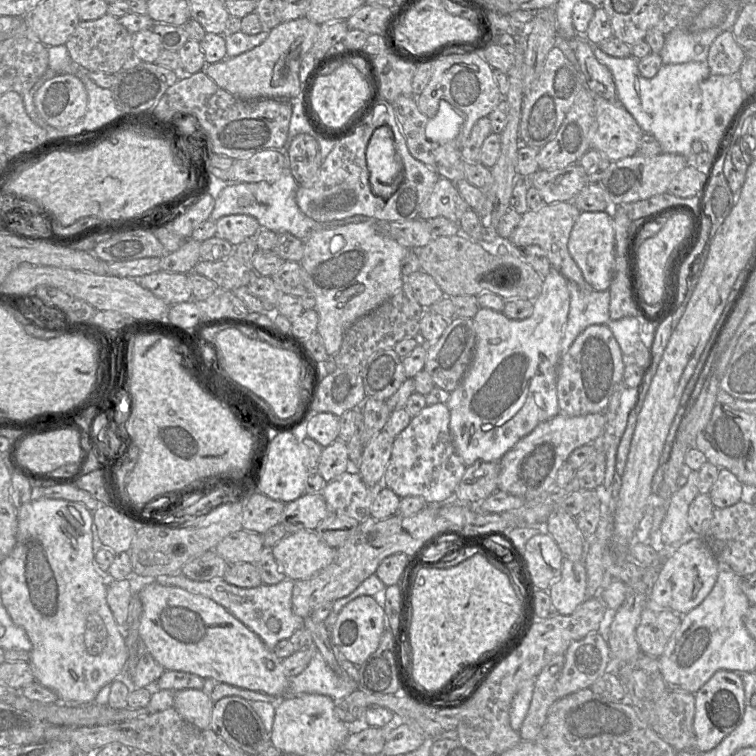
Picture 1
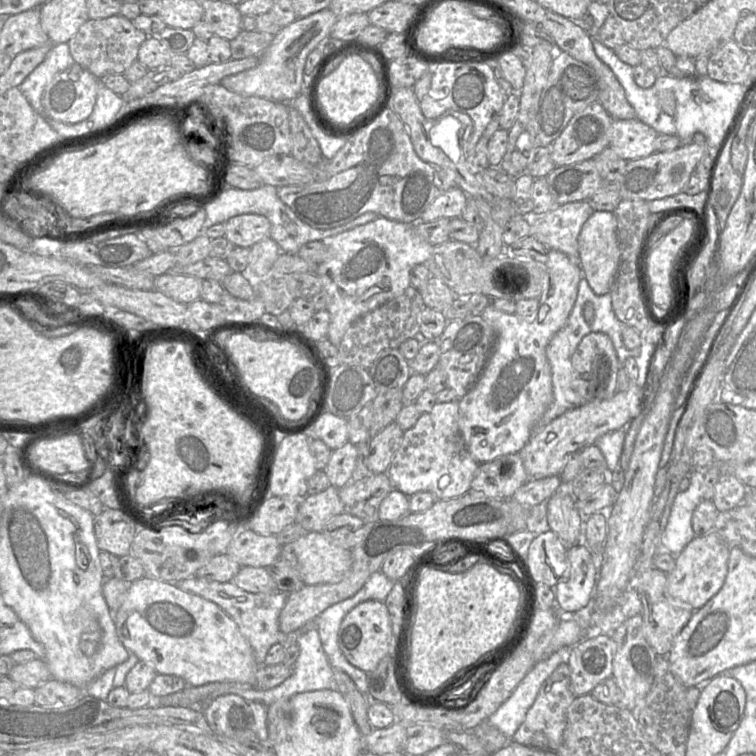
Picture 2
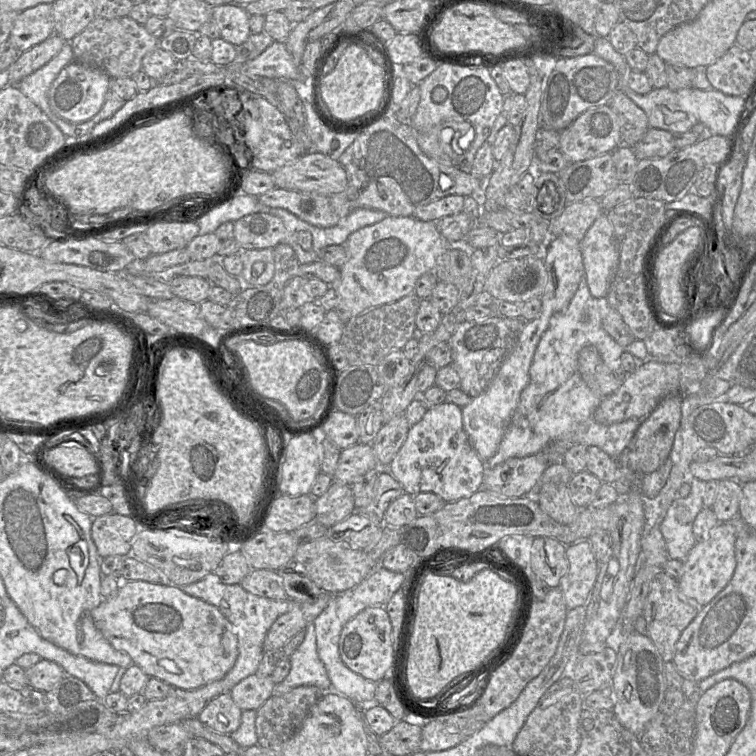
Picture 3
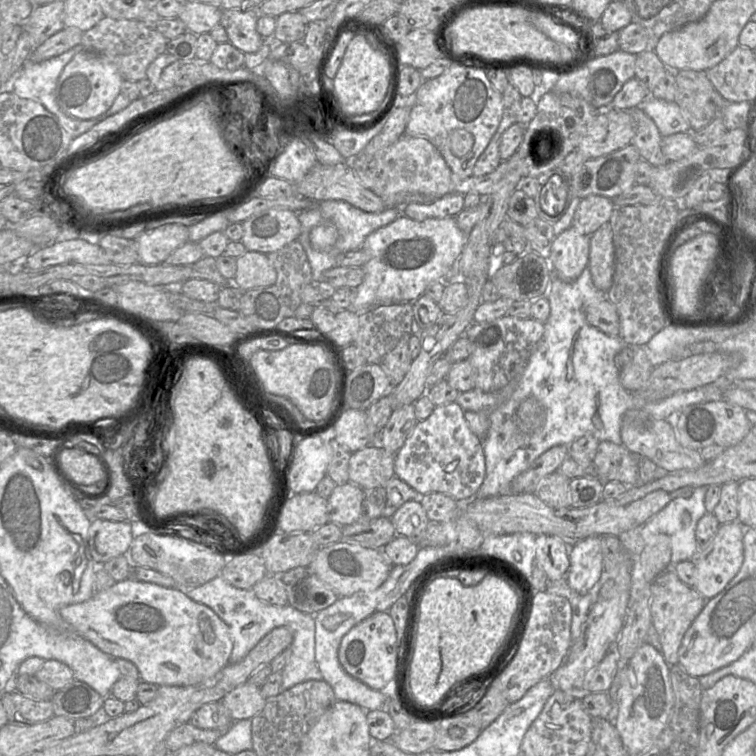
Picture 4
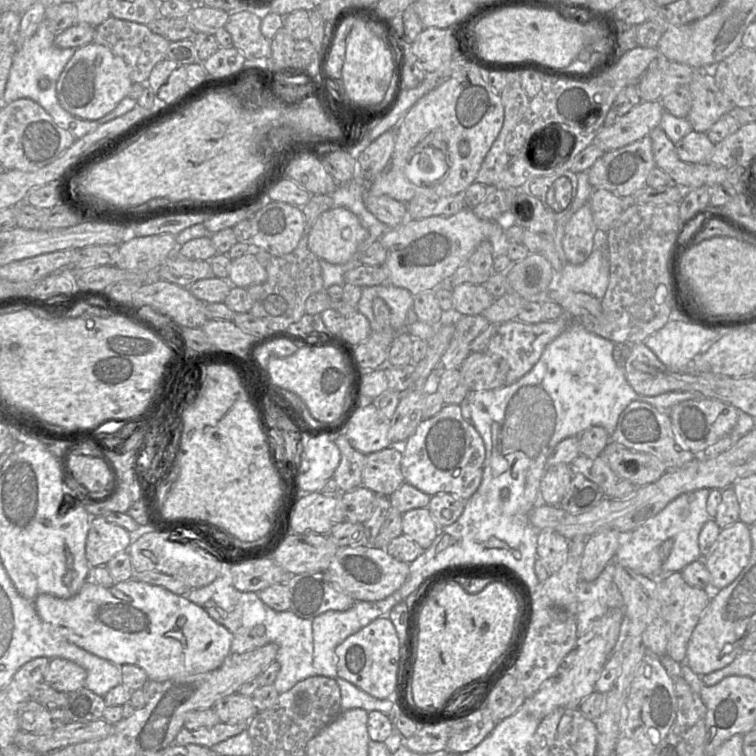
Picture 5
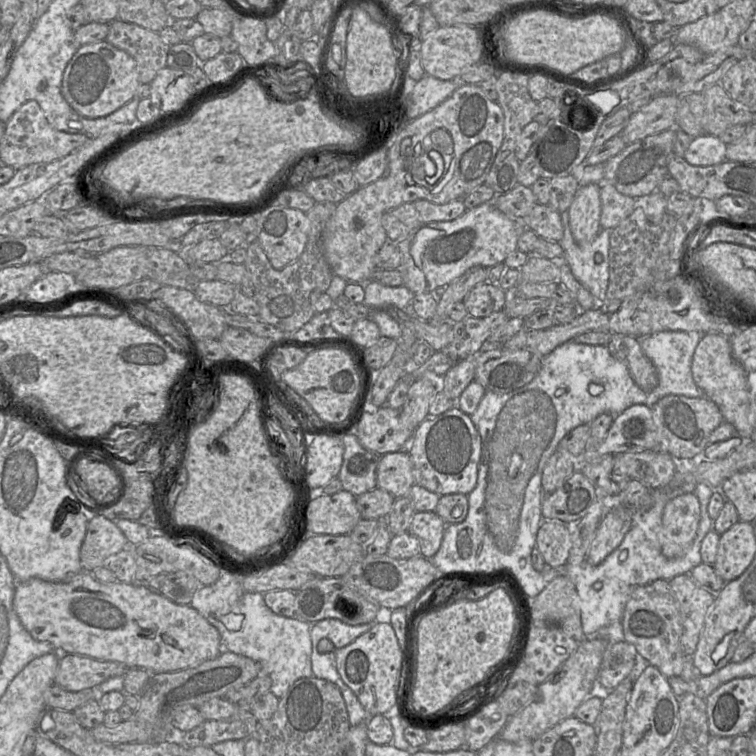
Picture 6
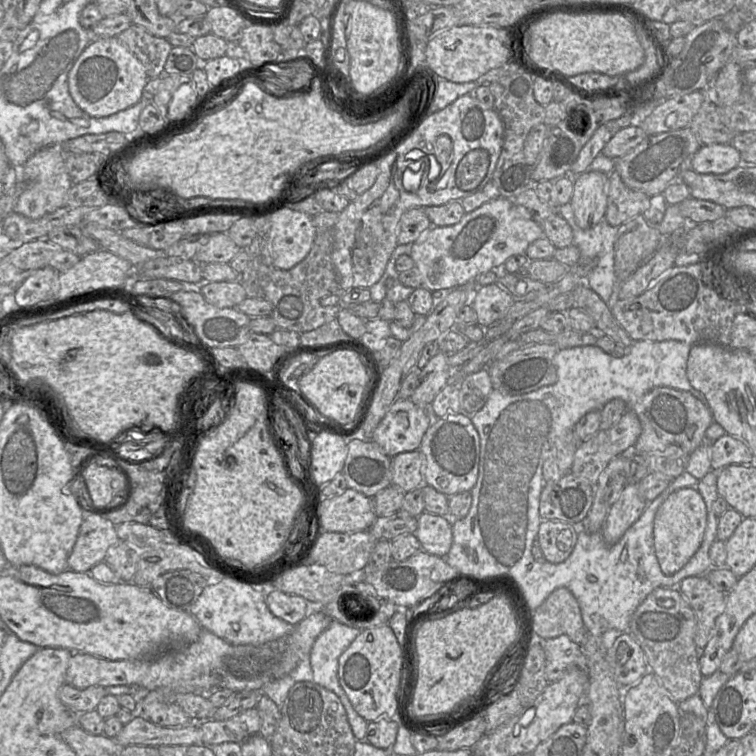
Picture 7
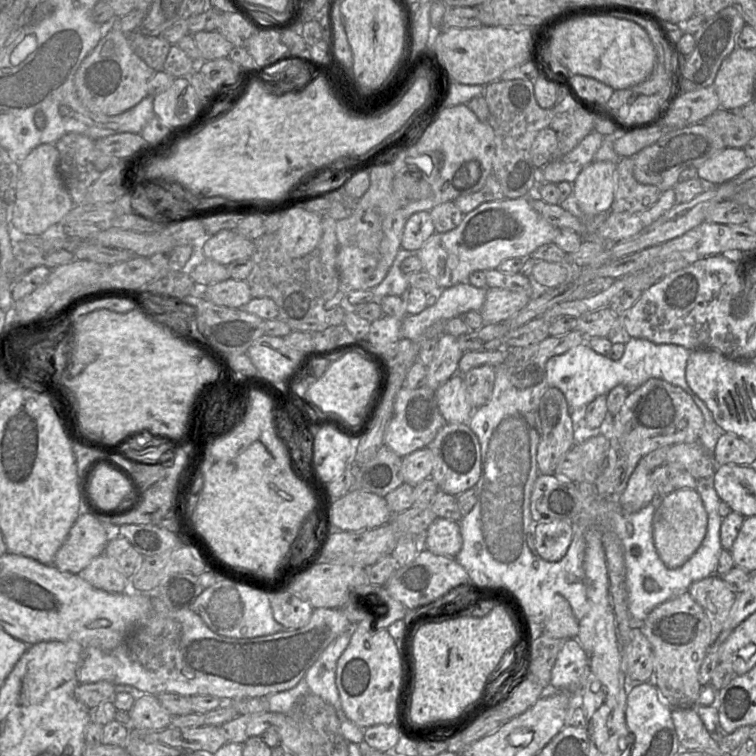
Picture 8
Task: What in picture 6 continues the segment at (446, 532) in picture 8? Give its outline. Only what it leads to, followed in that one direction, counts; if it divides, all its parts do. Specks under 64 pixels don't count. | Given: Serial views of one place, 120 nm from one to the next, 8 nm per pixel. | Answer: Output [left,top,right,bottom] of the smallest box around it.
[408,511,445,559]

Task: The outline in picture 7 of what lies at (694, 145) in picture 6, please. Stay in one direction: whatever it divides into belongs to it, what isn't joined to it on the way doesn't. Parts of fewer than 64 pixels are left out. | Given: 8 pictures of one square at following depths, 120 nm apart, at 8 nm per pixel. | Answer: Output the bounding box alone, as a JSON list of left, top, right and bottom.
[692,144,741,174]

